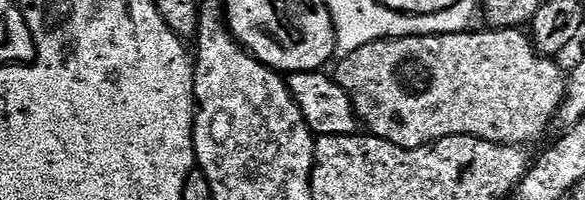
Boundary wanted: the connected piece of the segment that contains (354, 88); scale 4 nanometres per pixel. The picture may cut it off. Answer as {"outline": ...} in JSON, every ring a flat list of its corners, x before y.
{"outline":[[480,29,480,34,468,32,465,34,446,34,445,36,425,36,424,38,382,38,380,42,367,42,358,50,352,50,339,62,339,67,333,71,333,77,338,86,351,96,351,104,356,119,368,126,370,133,376,138,384,138,387,142,401,147,403,150,412,150,418,146,428,146,430,142,439,142,449,136,468,134,486,142,499,142,502,146,517,146,527,144,530,138,535,138,547,126,547,121,556,117,561,105,561,95,565,90,565,74,554,66,550,57,540,57,532,47,526,33,518,29,488,30]]}

